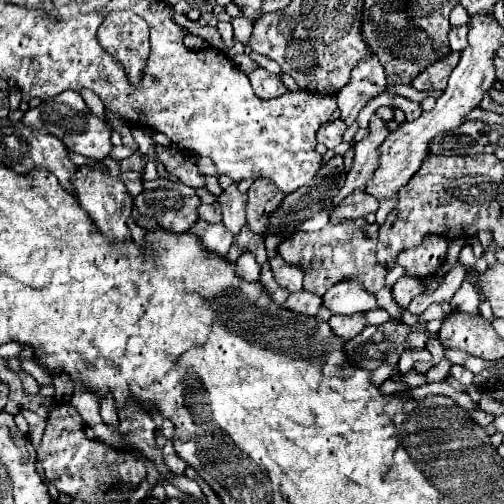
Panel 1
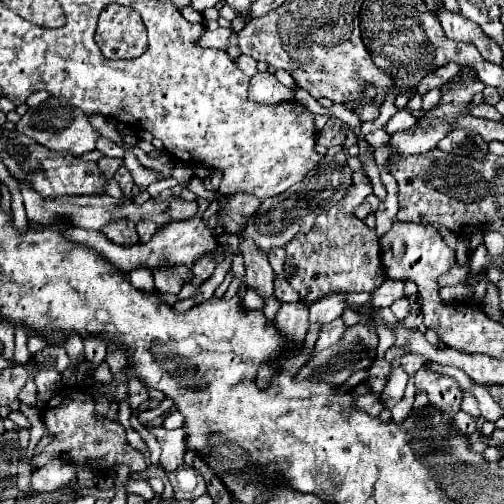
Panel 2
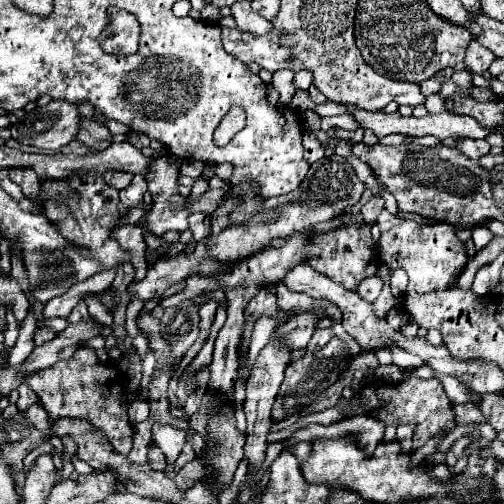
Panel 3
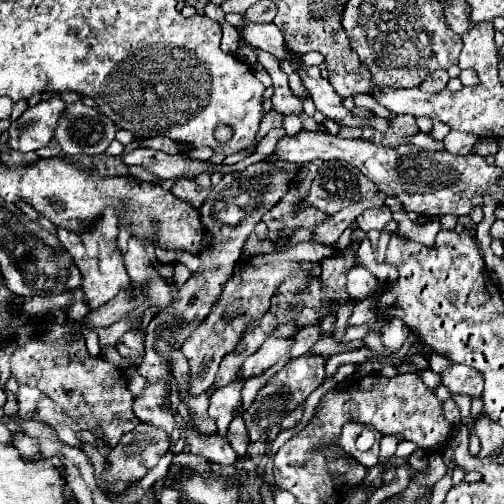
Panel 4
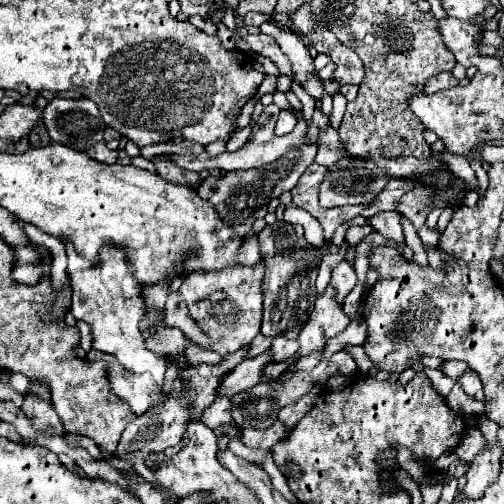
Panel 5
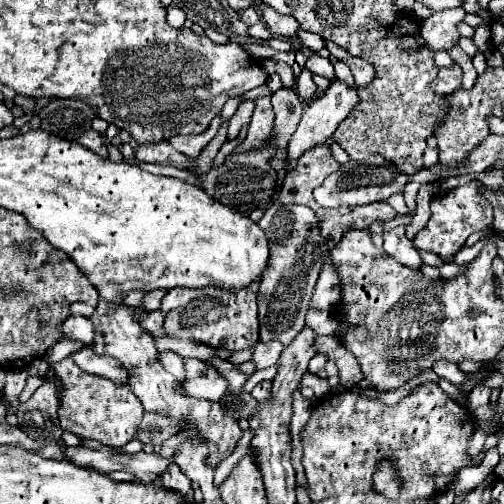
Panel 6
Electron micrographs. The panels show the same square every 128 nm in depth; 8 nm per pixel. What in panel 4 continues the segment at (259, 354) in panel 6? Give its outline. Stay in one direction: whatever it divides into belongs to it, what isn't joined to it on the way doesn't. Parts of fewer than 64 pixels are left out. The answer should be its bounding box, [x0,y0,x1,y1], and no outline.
[292,326,322,358]

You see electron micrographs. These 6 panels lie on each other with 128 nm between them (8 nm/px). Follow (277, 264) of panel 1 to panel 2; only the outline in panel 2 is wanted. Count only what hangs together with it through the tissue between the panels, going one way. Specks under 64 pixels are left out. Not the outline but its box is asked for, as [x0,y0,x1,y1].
[274,272,300,302]

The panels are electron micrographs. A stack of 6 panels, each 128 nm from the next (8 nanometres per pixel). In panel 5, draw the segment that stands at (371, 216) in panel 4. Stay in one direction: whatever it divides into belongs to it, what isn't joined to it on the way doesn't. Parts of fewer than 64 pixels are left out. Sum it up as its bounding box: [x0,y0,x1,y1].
[368,212,404,244]

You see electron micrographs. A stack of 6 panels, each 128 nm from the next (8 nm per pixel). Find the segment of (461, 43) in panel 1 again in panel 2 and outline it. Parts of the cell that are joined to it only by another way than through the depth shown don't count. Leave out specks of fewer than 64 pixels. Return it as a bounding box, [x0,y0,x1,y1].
[438,8,502,64]

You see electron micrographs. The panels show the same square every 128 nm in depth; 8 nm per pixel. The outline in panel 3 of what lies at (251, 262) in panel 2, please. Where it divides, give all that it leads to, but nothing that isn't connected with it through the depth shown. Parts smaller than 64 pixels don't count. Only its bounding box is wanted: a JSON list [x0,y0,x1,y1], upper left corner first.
[246,288,288,324]

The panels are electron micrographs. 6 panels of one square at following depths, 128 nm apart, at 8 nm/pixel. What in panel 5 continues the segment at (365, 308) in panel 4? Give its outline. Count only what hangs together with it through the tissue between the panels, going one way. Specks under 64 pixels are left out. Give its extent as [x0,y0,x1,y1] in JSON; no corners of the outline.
[298,284,350,356]

